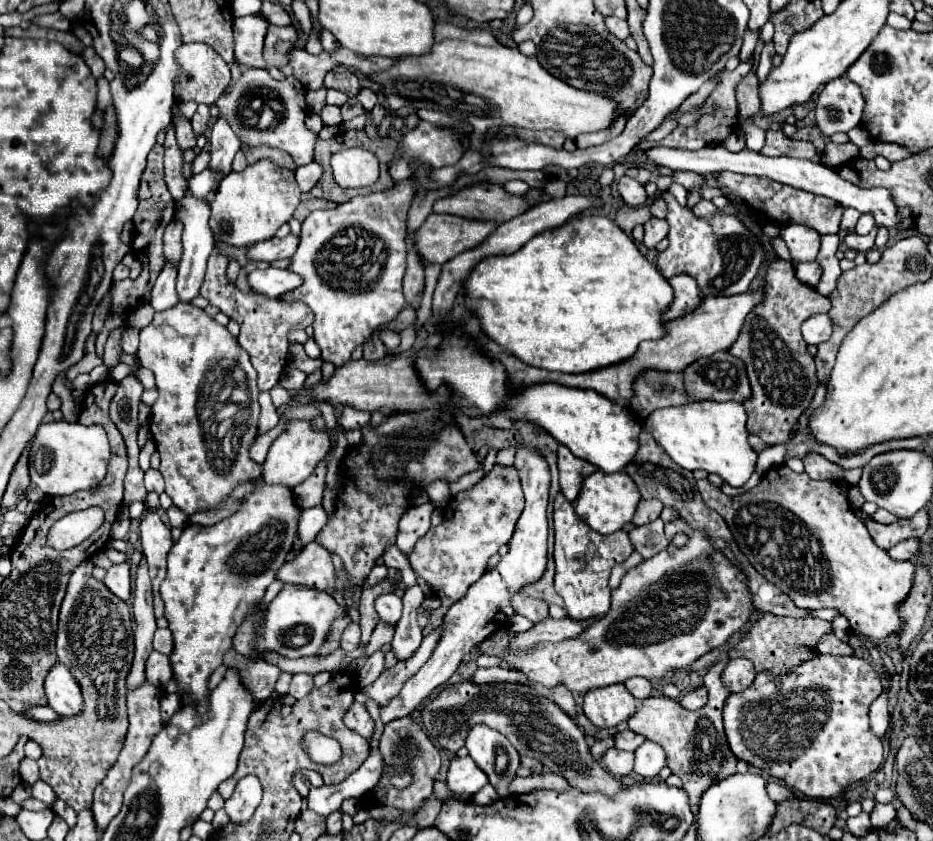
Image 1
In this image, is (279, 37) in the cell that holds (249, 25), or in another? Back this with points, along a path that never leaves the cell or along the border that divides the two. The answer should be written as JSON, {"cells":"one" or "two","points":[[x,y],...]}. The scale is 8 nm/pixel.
{"cells":"two","points":[[269,25],[263,45],[263,57],[264,60],[266,60],[267,65],[279,68]]}

